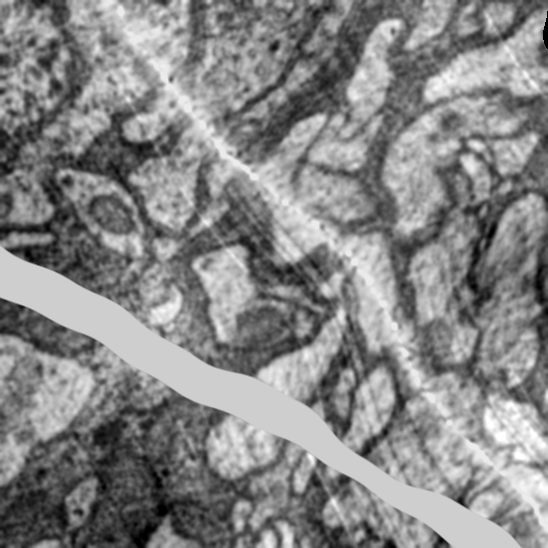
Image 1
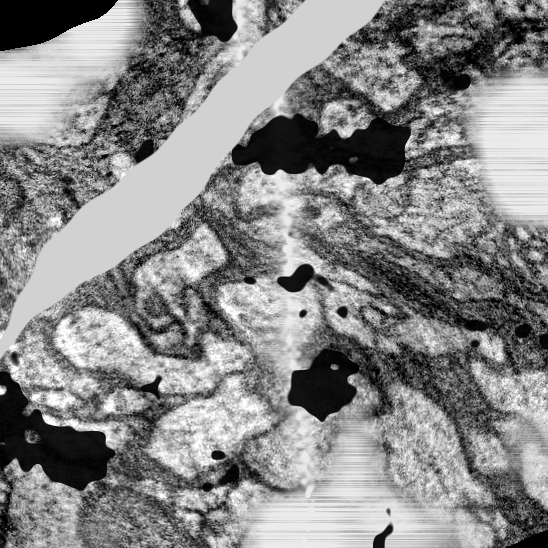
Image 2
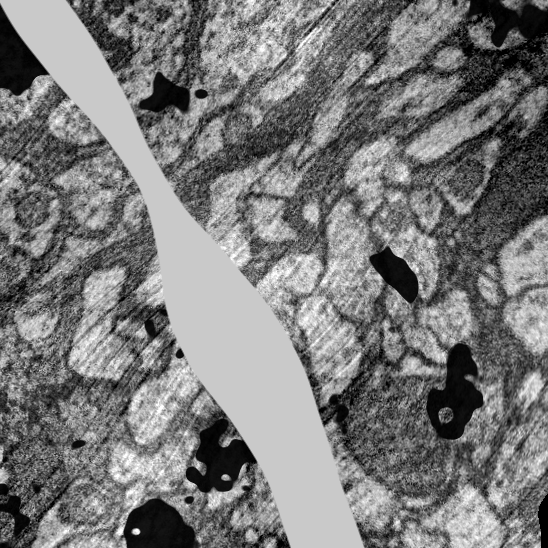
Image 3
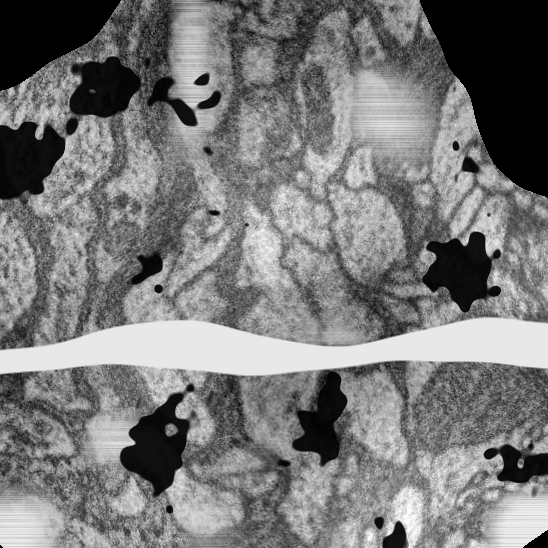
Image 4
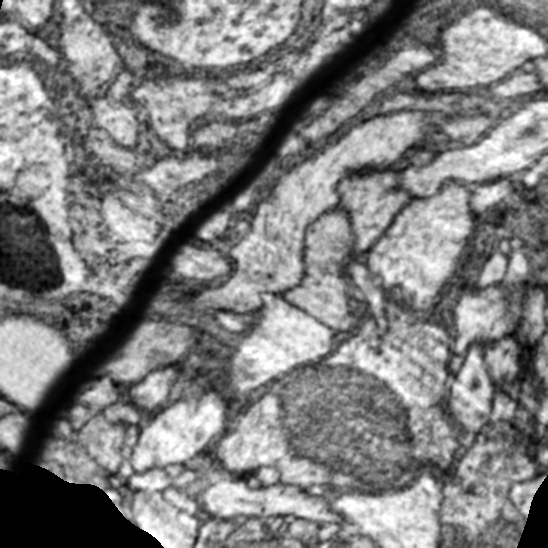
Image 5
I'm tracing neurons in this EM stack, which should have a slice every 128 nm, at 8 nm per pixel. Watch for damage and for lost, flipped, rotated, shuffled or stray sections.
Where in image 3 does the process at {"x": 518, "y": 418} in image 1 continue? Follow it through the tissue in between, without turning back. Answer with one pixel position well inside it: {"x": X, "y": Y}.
{"x": 472, "y": 529}

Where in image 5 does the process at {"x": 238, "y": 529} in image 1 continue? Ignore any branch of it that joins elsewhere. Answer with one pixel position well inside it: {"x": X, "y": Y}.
{"x": 106, "y": 392}

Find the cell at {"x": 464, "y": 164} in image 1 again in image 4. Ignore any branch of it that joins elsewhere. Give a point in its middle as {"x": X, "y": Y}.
{"x": 359, "y": 170}

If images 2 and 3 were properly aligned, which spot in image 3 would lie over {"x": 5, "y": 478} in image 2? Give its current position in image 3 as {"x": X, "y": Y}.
{"x": 262, "y": 538}

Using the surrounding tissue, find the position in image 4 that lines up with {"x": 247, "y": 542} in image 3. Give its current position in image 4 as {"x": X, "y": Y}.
{"x": 465, "y": 507}

